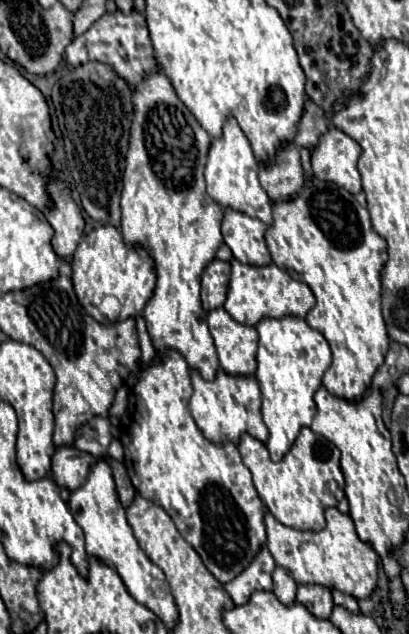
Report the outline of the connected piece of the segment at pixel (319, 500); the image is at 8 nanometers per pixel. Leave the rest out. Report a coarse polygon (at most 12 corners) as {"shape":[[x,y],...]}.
{"shape":[[302,428],[280,462],[238,450],[278,522],[322,530],[344,498],[338,448]]}

